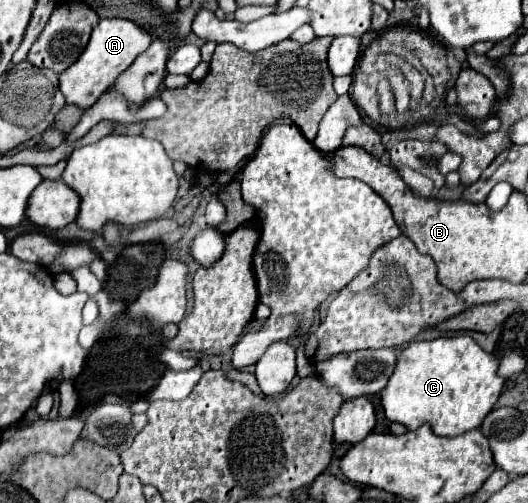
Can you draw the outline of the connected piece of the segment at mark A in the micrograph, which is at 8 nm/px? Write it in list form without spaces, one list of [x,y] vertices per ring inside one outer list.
[[[101,19],[99,25],[93,29],[89,45],[81,53],[79,61],[75,61],[71,69],[59,75],[59,89],[65,95],[65,101],[85,109],[93,105],[93,101],[97,101],[97,97],[119,77],[119,73],[123,73],[123,69],[127,69],[135,61],[139,53],[149,47],[151,41],[153,37],[149,35],[149,31],[131,19]]]

